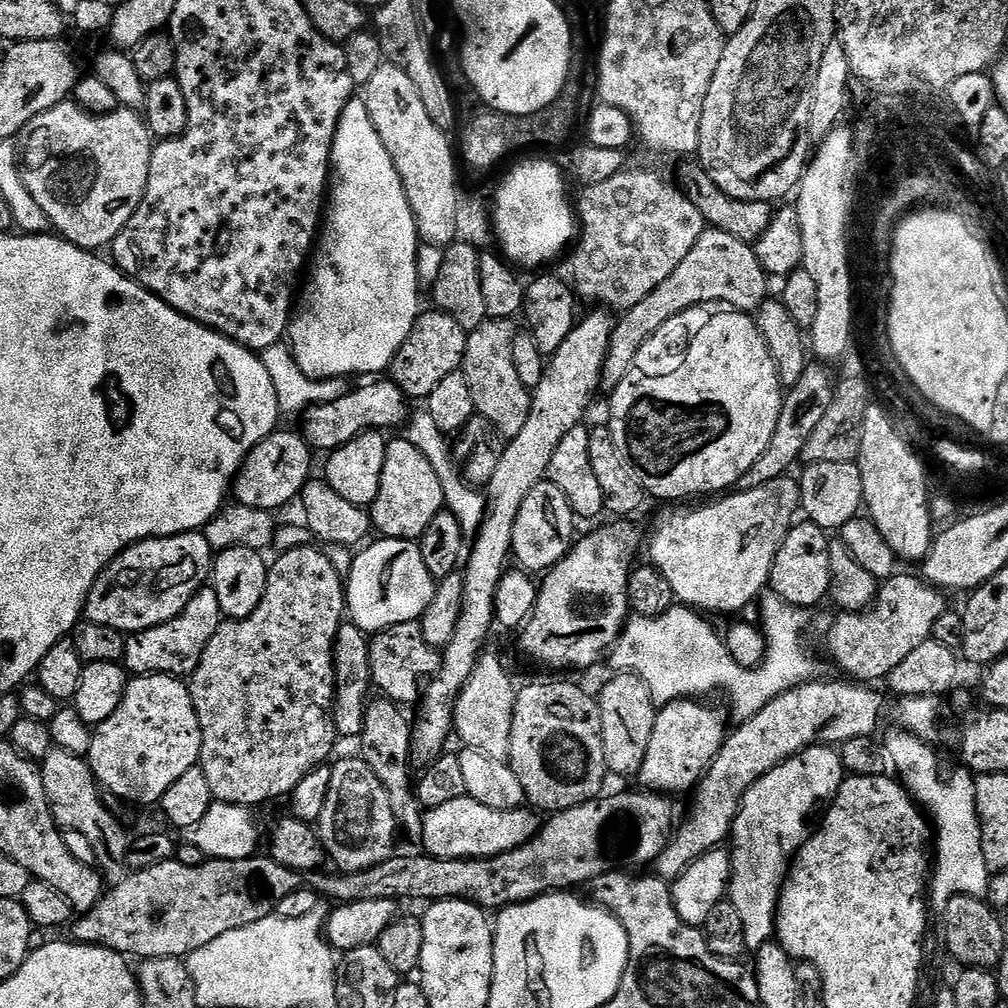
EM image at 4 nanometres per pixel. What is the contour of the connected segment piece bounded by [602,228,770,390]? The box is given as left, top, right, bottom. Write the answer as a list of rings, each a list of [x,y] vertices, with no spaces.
[[[717,228],[705,230],[698,238],[694,250],[682,258],[682,266],[678,266],[678,270],[674,270],[674,274],[670,274],[670,278],[666,278],[658,290],[646,294],[638,306],[628,309],[615,321],[604,363],[603,387],[608,390],[618,387],[622,378],[630,374],[634,358],[638,358],[638,350],[642,350],[648,339],[662,330],[670,318],[701,306],[727,305],[739,312],[755,313],[769,299],[768,283],[770,277],[756,257],[753,245],[733,238],[730,234],[722,234],[722,230]]]

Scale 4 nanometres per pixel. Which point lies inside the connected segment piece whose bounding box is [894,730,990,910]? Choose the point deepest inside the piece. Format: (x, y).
(960, 869)

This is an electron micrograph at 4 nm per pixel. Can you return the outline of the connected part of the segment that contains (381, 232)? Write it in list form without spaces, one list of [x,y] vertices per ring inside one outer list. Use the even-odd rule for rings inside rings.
[[[353,98],[342,110],[342,118],[338,122],[338,130],[332,139],[332,162],[330,165],[330,195],[326,200],[326,215],[322,220],[322,231],[318,236],[318,247],[314,252],[314,264],[316,269],[312,272],[312,285],[301,291],[298,303],[295,305],[291,321],[286,333],[287,343],[292,349],[292,356],[298,362],[302,374],[306,374],[312,380],[335,380],[337,378],[353,378],[352,376],[364,376],[360,378],[372,378],[383,370],[391,369],[392,360],[398,354],[402,342],[410,334],[417,316],[422,311],[420,305],[420,264],[416,261],[416,255],[422,249],[422,241],[416,230],[416,219],[410,210],[410,202],[406,198],[406,190],[402,186],[402,178],[398,178],[398,170],[386,150],[382,146],[382,138],[378,138],[378,130],[374,130],[374,122],[370,122],[370,110],[366,110],[363,99]]]

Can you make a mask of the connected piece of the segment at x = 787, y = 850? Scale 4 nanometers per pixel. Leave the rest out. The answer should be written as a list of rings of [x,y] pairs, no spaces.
[[[813,746],[803,748],[797,756],[782,761],[761,780],[754,782],[754,786],[750,786],[750,790],[744,795],[730,837],[732,878],[728,881],[727,899],[731,900],[734,910],[738,910],[742,917],[742,927],[746,929],[746,949],[761,948],[773,939],[776,930],[776,907],[780,904],[780,892],[788,879],[788,869],[792,867],[800,847],[812,837],[818,818],[823,817],[832,805],[832,799],[838,794],[845,775],[844,763],[835,747]]]

